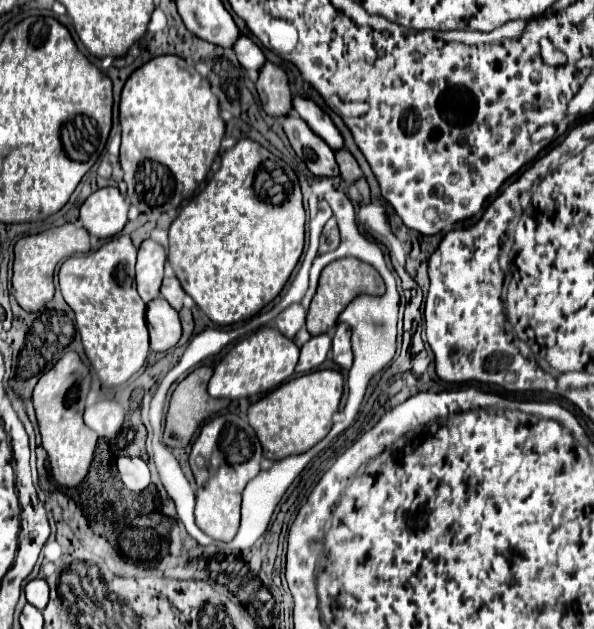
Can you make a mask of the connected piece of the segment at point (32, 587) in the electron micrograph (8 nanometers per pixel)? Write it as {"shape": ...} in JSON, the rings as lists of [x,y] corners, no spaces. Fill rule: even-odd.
{"shape":[[[36,578],[36,580],[30,580],[24,588],[24,594],[26,594],[26,600],[36,606],[38,610],[44,610],[48,600],[50,600],[50,586],[46,580],[42,578]]]}

